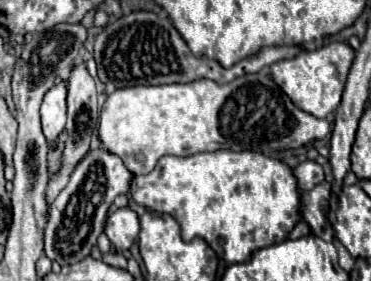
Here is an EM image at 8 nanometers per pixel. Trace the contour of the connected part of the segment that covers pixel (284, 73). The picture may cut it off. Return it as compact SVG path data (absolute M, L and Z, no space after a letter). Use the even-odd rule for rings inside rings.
M331 42L331 44L323 46L321 50L301 52L299 56L295 56L291 60L275 62L271 66L271 76L281 86L281 90L301 110L305 110L317 118L327 118L337 110L337 106L341 102L341 94L345 88L345 80L347 80L347 72L349 72L349 66L353 62L353 56L355 56L355 52L349 44Z

